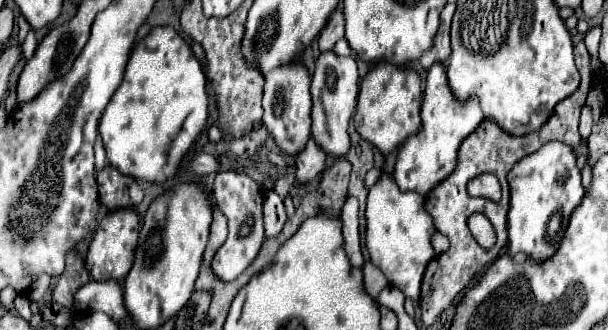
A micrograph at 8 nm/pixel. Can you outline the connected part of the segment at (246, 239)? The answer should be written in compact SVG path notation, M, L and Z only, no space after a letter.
M231 170L217 172L215 184L213 184L213 196L217 198L219 208L225 212L229 220L229 236L225 244L215 252L211 270L221 282L231 282L239 274L245 272L245 268L255 260L261 244L263 244L263 200L265 190L247 174L237 174Z

